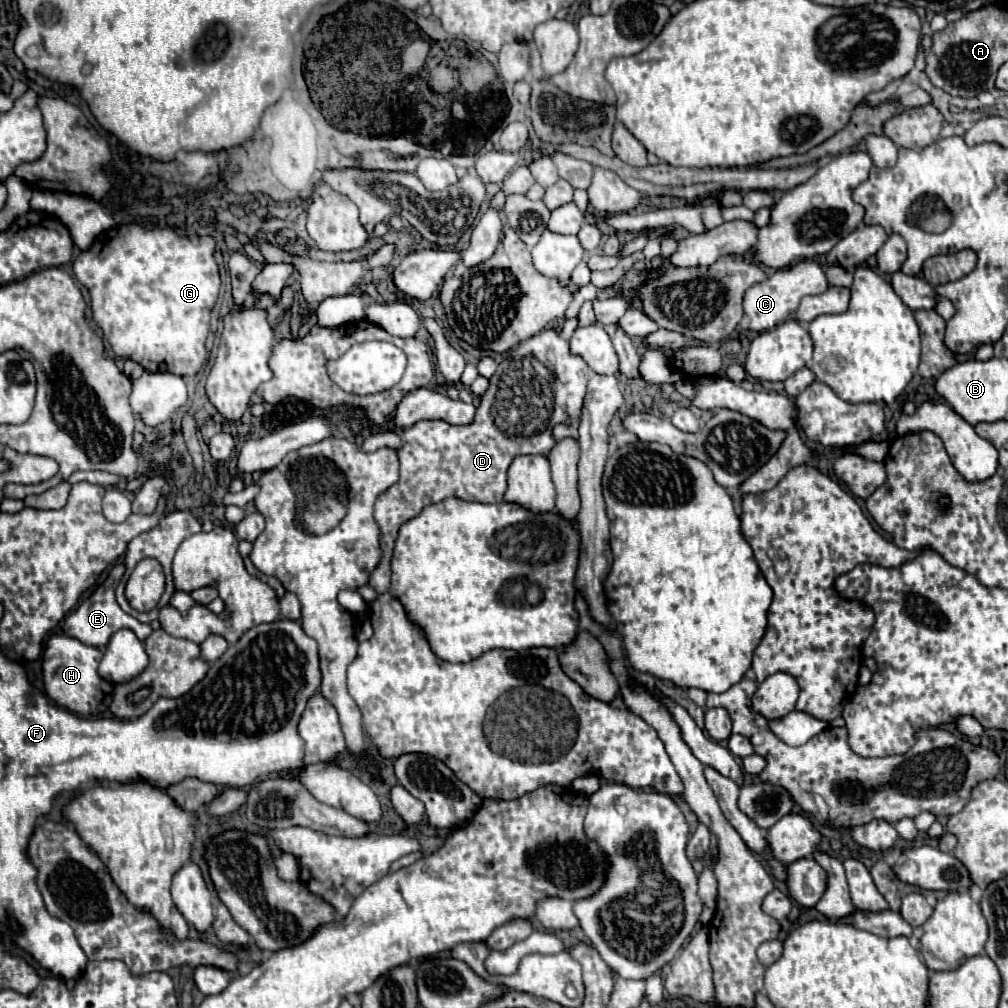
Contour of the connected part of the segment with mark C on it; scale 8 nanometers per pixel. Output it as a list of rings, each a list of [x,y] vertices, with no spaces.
[[[803,260],[803,262],[797,262],[789,268],[777,270],[767,280],[753,284],[743,296],[743,310],[745,310],[745,316],[749,318],[749,330],[763,332],[763,330],[775,328],[779,322],[785,322],[789,318],[789,314],[793,314],[797,310],[799,300],[803,296],[823,294],[827,288],[829,288],[827,278],[823,276],[823,270],[817,262]]]

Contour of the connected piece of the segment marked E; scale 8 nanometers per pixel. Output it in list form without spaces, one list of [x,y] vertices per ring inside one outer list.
[[[115,564],[113,570],[109,572],[107,580],[105,580],[103,584],[99,584],[99,586],[95,588],[95,592],[93,592],[87,600],[83,600],[83,602],[79,604],[79,608],[73,610],[73,612],[65,618],[65,622],[63,622],[63,632],[65,632],[67,636],[77,638],[77,640],[81,640],[83,644],[89,644],[89,646],[97,646],[97,648],[99,648],[99,646],[105,646],[105,644],[109,642],[109,638],[111,638],[117,630],[121,630],[121,628],[133,630],[139,640],[145,640],[145,638],[151,634],[151,626],[149,626],[149,624],[141,624],[141,622],[135,620],[133,616],[125,614],[125,612],[119,608],[119,604],[115,602],[115,586],[119,584],[119,578],[123,576],[123,572],[125,572],[125,566],[123,566],[123,564]]]

